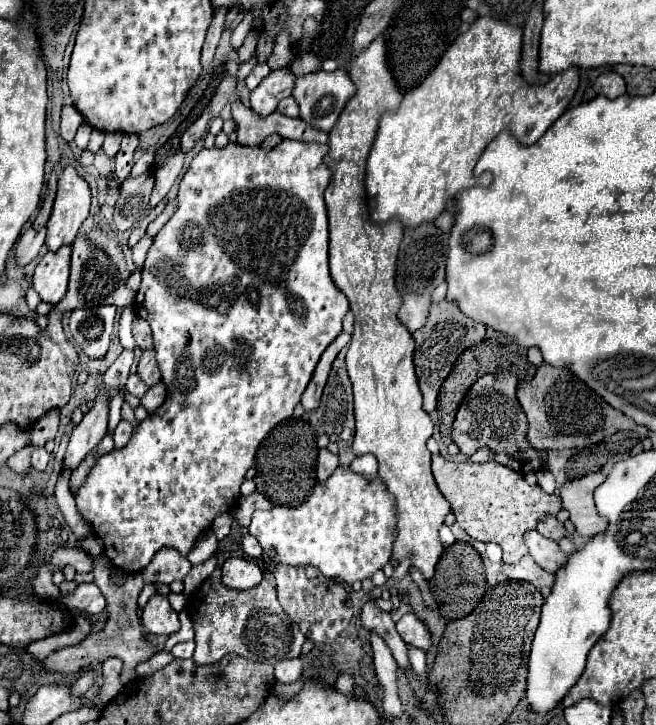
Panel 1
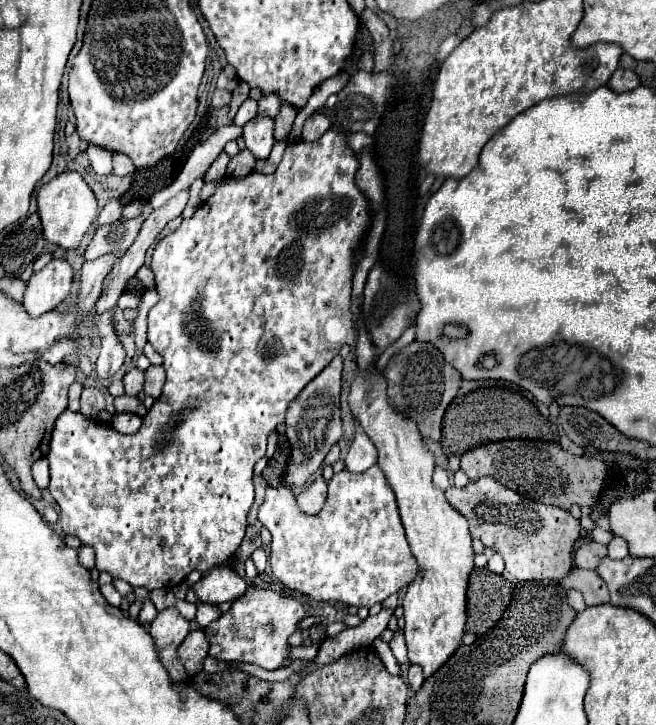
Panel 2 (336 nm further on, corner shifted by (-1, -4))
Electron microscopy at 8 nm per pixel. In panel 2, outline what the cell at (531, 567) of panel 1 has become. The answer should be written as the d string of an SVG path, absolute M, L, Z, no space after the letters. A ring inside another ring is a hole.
M572 568L562 580L562 586L566 588L574 588L580 590L586 606L596 606L596 604L606 604L610 600L608 596L608 588L604 584L604 580L600 580L600 576L594 570L582 570L582 568Z

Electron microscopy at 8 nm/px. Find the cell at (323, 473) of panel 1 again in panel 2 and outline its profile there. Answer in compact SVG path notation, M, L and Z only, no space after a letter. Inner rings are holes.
M318 474L314 478L314 482L310 482L298 494L298 506L306 514L318 514L320 508L324 506L324 502L326 502L326 480L322 478L322 474Z

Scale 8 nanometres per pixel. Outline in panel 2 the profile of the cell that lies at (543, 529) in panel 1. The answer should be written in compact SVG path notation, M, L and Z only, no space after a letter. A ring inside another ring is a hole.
M590 538L580 542L580 546L574 552L574 564L578 568L594 570L602 558L606 558L606 546L598 544L598 542L590 540Z

